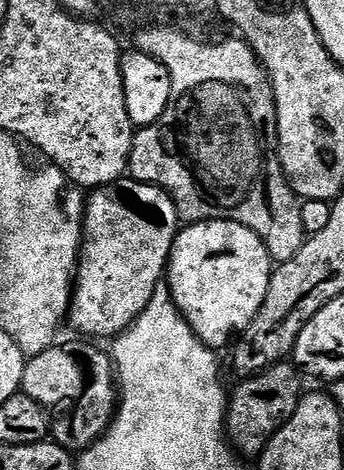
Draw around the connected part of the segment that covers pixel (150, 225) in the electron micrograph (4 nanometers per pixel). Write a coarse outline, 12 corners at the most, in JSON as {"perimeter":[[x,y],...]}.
{"perimeter":[[156,185],[86,198],[76,334],[126,333],[181,222]]}

